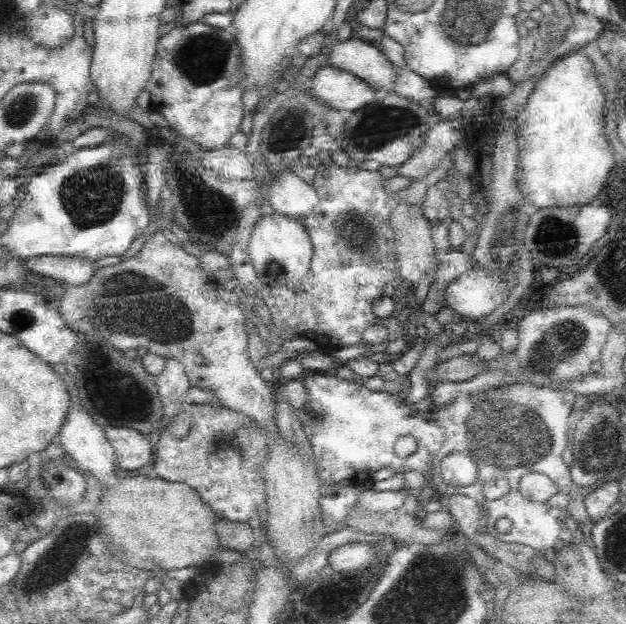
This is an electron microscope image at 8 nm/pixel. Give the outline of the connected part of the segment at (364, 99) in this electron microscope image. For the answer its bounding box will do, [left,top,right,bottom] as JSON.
[311,64,380,114]

